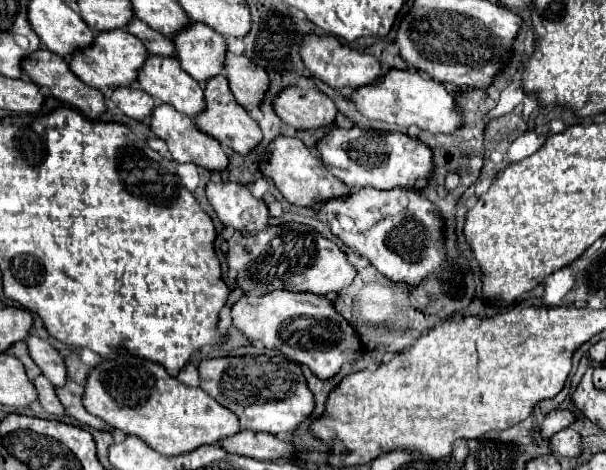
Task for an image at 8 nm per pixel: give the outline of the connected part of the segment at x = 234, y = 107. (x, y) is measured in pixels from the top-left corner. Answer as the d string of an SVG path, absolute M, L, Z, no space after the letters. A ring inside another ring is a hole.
M224 75L214 77L206 83L204 99L206 99L206 111L202 115L198 115L198 119L194 119L196 127L202 133L218 139L222 145L230 147L232 151L236 151L240 155L248 155L252 149L256 149L262 143L262 131L260 131L258 123L252 121L252 117L248 115L248 111L242 105L238 105L238 101L234 99L234 95L228 87L228 79Z

